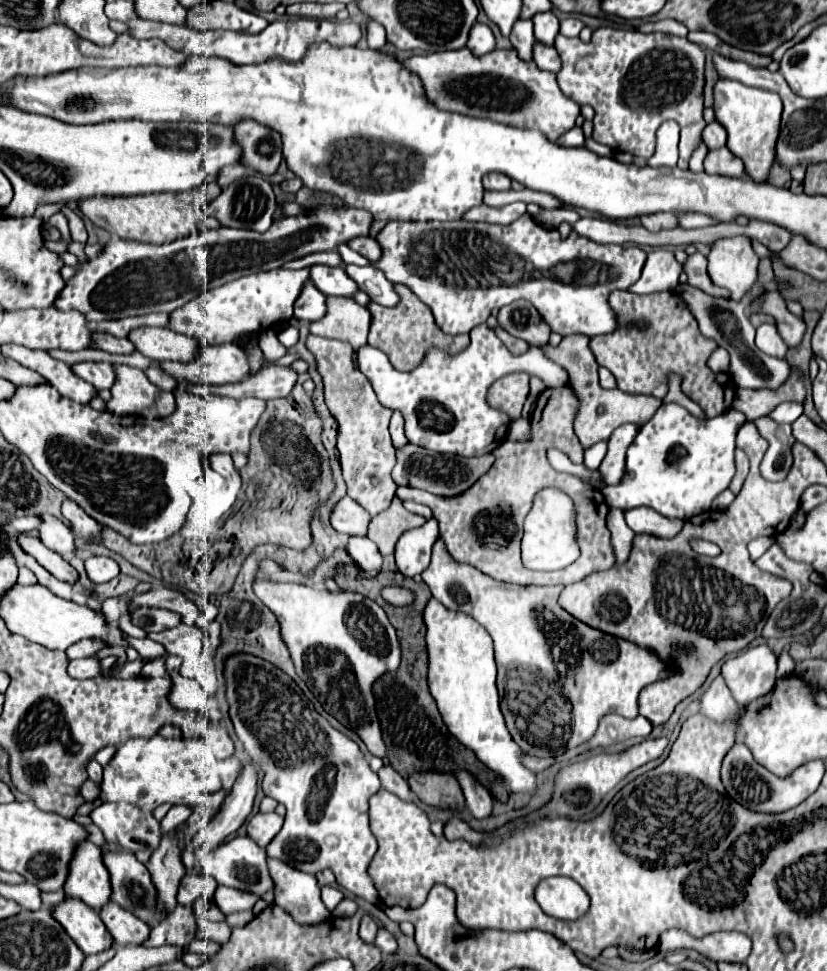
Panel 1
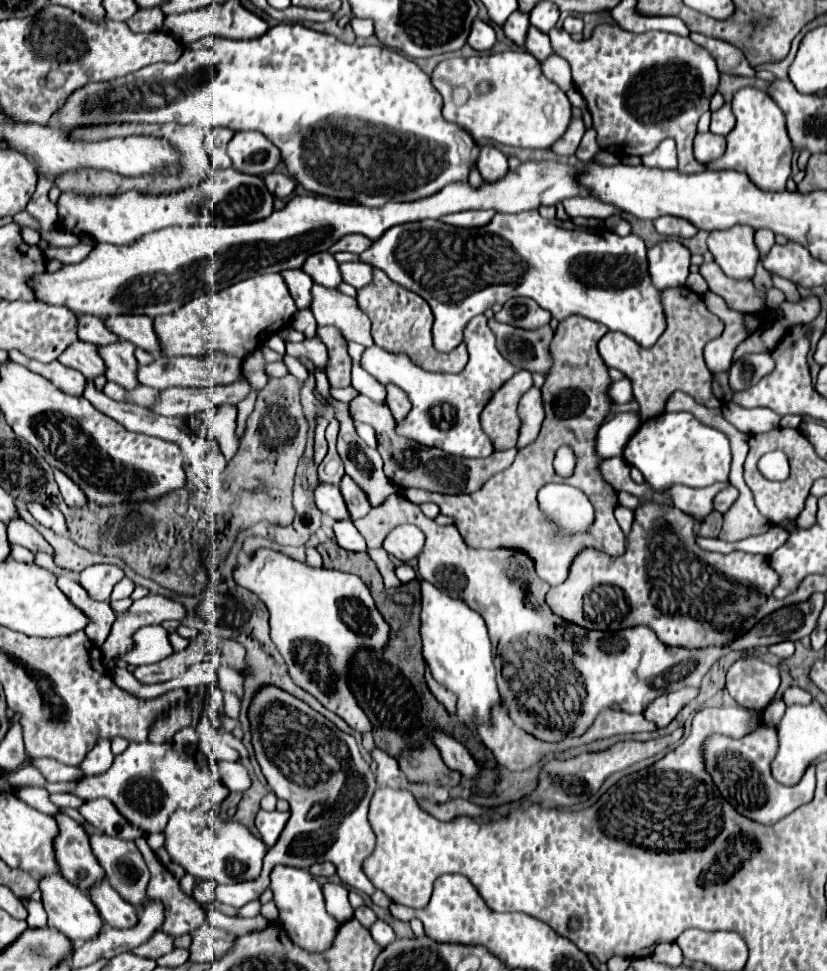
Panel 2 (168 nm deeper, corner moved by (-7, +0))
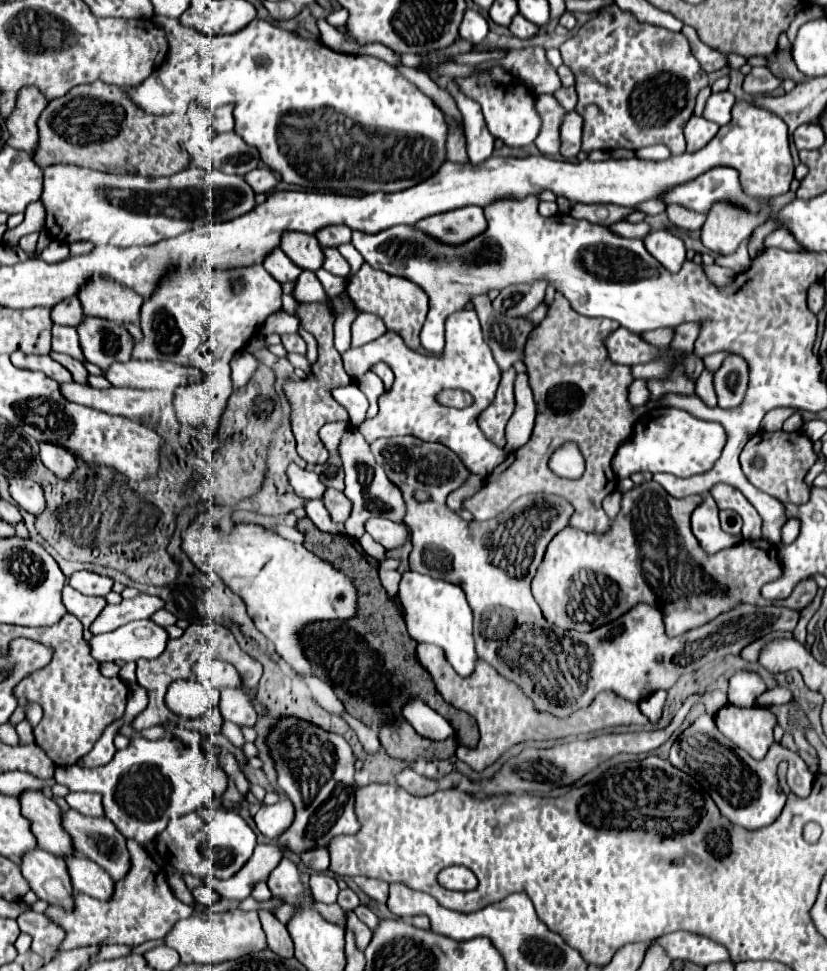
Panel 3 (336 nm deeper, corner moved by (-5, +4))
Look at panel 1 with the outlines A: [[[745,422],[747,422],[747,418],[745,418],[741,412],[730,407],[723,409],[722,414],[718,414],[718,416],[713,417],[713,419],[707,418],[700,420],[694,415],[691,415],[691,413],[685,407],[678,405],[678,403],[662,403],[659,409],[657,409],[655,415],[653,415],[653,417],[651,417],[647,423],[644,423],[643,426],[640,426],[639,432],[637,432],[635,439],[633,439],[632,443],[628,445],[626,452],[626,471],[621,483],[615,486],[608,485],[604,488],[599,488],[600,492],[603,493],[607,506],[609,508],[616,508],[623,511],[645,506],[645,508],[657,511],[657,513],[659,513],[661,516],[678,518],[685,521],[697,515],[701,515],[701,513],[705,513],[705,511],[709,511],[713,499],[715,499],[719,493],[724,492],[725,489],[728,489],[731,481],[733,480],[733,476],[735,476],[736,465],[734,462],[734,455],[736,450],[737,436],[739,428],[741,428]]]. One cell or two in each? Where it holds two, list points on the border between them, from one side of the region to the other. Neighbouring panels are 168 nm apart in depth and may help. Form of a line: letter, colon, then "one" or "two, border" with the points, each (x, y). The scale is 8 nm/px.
A: one

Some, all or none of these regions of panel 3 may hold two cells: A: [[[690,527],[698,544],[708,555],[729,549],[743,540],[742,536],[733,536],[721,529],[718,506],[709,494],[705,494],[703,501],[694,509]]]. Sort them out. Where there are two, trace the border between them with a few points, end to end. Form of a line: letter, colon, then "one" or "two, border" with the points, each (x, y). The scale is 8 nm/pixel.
A: one

